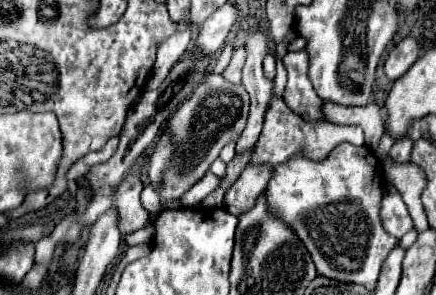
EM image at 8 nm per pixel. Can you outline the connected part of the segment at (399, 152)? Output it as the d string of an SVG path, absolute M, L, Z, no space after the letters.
M399 138L399 142L393 144L393 148L389 150L389 156L395 160L395 162L409 162L409 152L411 152L411 138Z

